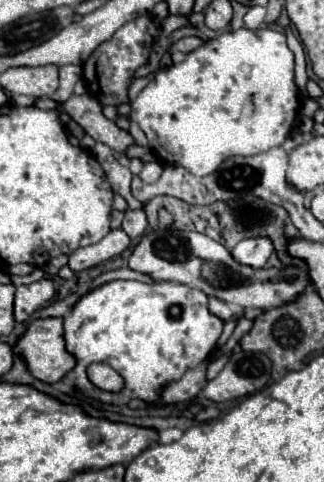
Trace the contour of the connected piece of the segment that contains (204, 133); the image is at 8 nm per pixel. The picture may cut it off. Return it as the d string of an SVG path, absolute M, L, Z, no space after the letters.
M239 28L235 32L223 32L217 38L205 42L203 46L199 46L195 52L191 52L181 64L173 64L169 68L163 68L155 74L155 78L139 92L137 100L131 104L131 120L139 124L139 128L147 134L151 148L163 156L163 160L169 160L169 154L173 158L173 162L185 166L191 174L195 176L207 176L211 172L217 172L221 163L231 156L253 156L265 150L271 150L275 146L281 146L283 140L287 138L287 134L293 130L295 126L295 118L297 118L297 108L301 106L299 100L299 90L293 82L293 52L287 48L285 36L283 32L277 30L269 30L269 28L261 28L261 30L249 30L249 28Z

